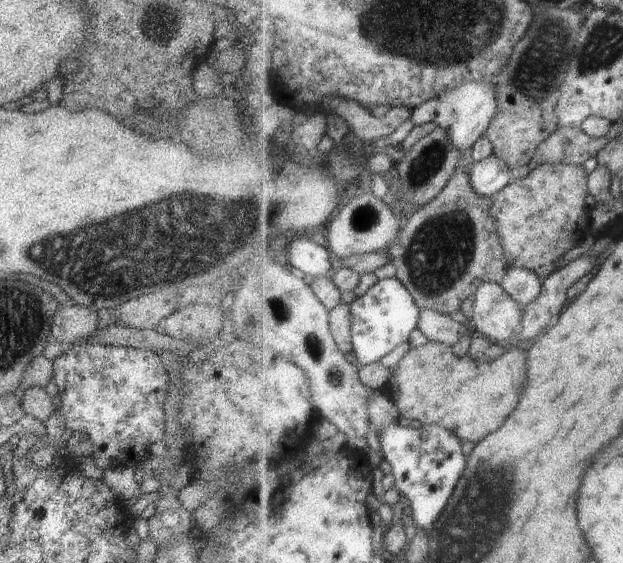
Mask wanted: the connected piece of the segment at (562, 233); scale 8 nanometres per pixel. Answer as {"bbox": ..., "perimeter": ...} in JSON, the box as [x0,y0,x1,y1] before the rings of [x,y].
{"bbox":[491,162,594,278],"perimeter":[[[567,162],[544,164],[532,170],[525,178],[514,178],[513,182],[495,197],[491,214],[500,224],[500,236],[504,238],[504,252],[507,252],[509,270],[528,268],[546,278],[562,266],[566,252],[576,248],[576,244],[584,236],[584,230],[592,226],[594,209],[588,207],[588,177],[583,165]]]}

